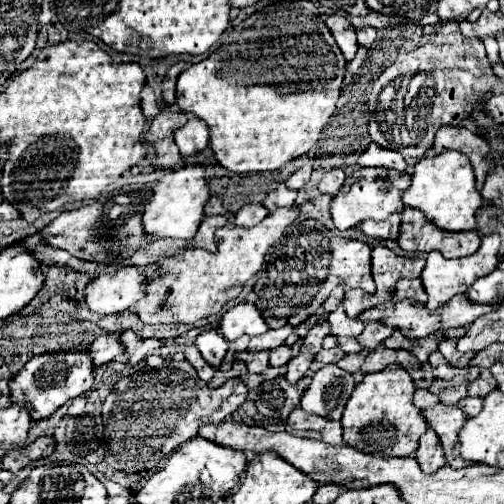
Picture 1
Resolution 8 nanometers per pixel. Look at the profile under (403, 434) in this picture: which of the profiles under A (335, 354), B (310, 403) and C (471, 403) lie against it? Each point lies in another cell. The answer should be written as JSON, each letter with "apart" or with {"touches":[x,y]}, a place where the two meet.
{"A":"apart","B":{"touches":[348,399]},"C":"apart"}

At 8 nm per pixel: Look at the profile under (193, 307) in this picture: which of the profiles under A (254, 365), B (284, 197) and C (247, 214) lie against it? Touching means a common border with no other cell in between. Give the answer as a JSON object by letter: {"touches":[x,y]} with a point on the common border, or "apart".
{"A":"apart","B":{"touches":[284,207]},"C":{"touches":[250,226]}}

